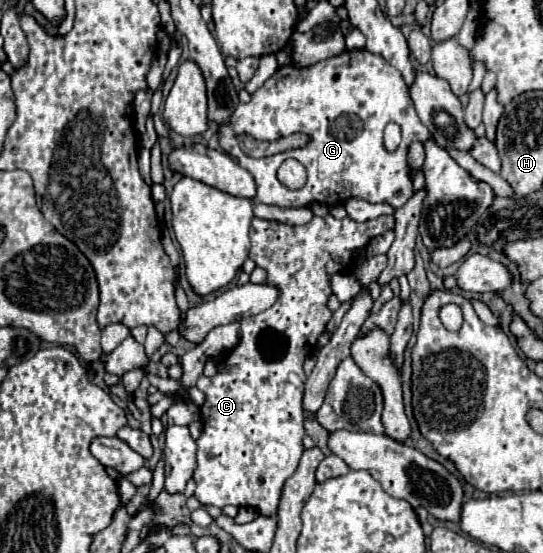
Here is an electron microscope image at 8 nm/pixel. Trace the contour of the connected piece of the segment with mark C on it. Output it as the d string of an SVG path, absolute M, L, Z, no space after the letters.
M324 215L312 217L312 221L298 227L258 217L252 221L250 259L256 263L256 267L262 267L268 273L266 283L276 287L280 295L270 309L242 319L240 341L224 357L226 369L218 371L214 377L200 377L196 383L196 387L206 395L206 401L200 407L204 429L196 441L198 465L194 471L194 495L202 505L254 507L264 517L276 515L284 481L296 471L304 451L302 395L306 375L302 371L302 363L308 357L308 353L316 349L318 337L322 335L326 323L332 317L332 311L328 309L328 299L332 295L330 279L336 273L352 273L352 267L356 265L356 253L362 251L370 243L370 239L390 229L394 229L394 215L382 215L364 223L358 223L350 217L336 219L332 215Z

